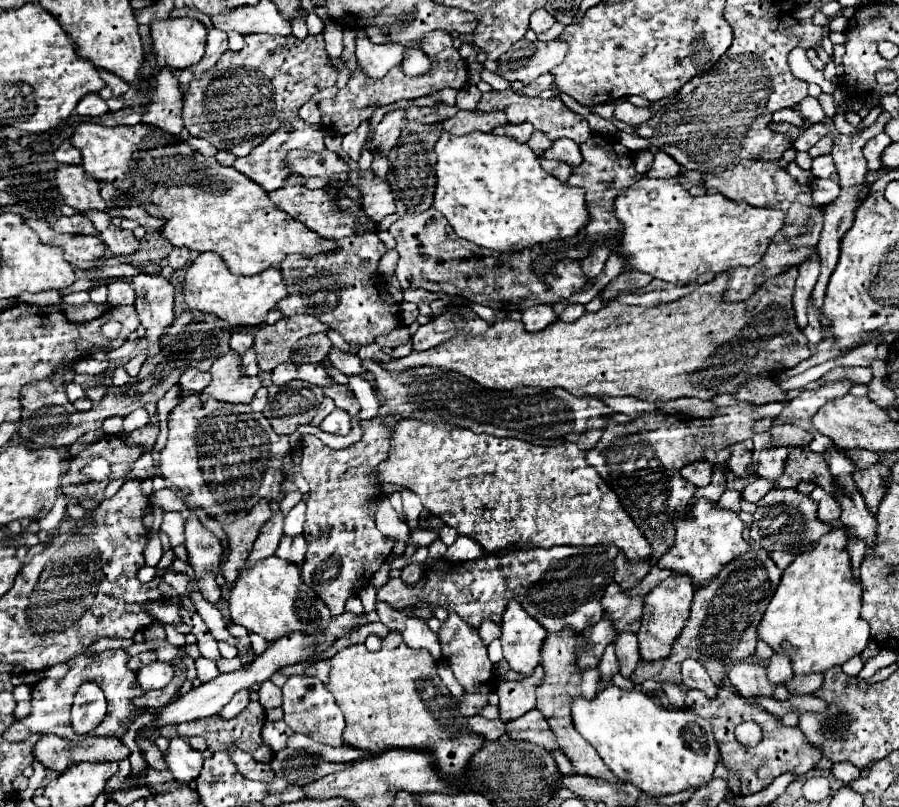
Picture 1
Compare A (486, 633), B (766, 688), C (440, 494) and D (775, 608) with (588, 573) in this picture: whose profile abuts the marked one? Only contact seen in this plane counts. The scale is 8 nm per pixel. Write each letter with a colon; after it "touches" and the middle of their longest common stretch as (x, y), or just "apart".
A: touches (488, 619)
B: apart
C: touches (569, 545)
D: apart

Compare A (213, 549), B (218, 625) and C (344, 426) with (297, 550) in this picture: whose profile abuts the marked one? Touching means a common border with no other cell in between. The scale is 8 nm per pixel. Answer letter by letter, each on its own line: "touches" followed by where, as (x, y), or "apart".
A: apart
B: apart
C: apart

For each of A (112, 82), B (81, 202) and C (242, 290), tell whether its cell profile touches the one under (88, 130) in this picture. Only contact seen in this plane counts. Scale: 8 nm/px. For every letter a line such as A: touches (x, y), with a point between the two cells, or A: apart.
A: apart
B: touches (90, 175)
C: touches (228, 266)

